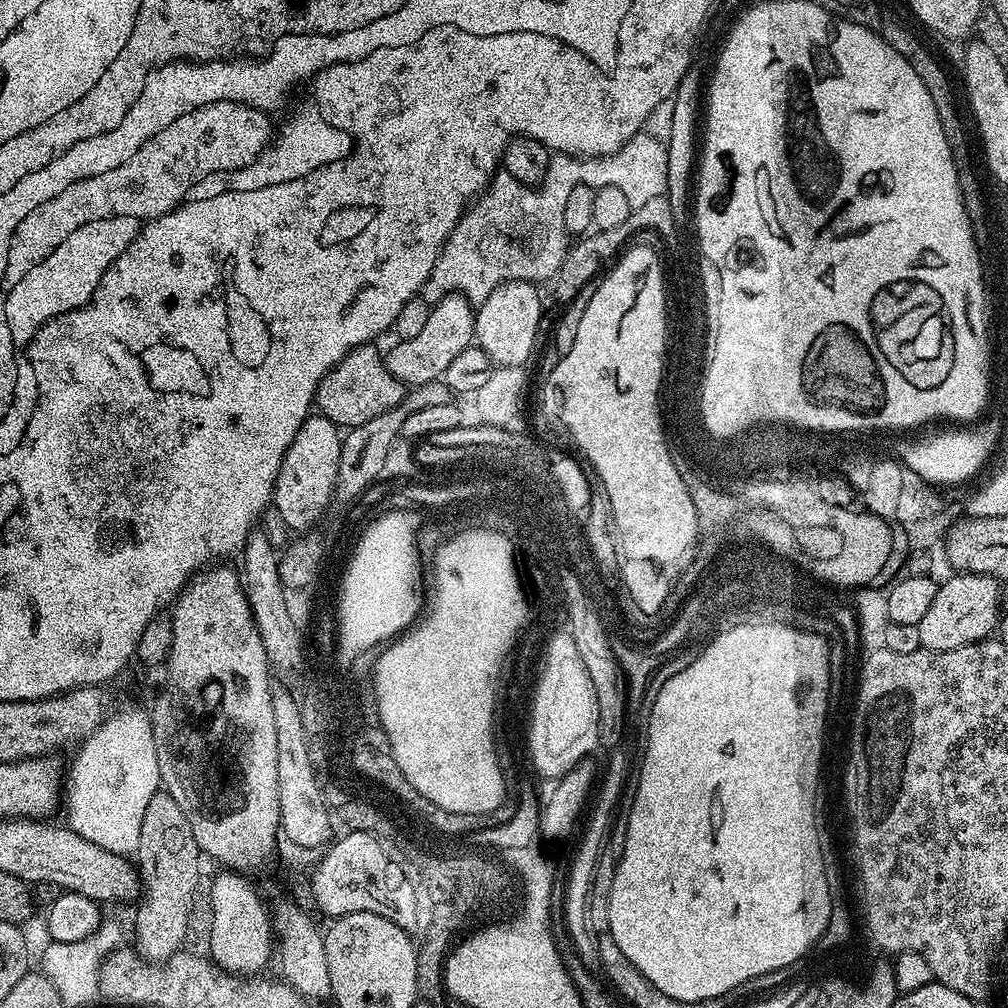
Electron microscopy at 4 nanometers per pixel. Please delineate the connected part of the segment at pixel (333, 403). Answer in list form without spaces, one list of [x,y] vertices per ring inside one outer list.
[[[371,343],[350,350],[342,362],[335,364],[324,375],[316,391],[314,404],[319,415],[334,421],[341,429],[351,430],[398,406],[404,400],[405,393],[406,385],[390,374],[384,364],[384,356],[375,343]]]

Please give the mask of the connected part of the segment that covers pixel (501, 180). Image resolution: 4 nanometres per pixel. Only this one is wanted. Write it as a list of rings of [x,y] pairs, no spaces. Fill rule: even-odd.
[[[647,134],[630,138],[630,142],[622,145],[613,156],[581,158],[556,154],[551,157],[545,178],[538,185],[538,190],[524,185],[506,171],[497,171],[486,191],[469,207],[458,222],[458,226],[454,226],[450,238],[444,243],[438,262],[434,262],[434,270],[428,281],[424,283],[422,299],[431,306],[446,298],[451,292],[459,292],[474,306],[479,306],[482,302],[486,302],[486,298],[490,298],[490,294],[494,294],[497,286],[506,283],[507,280],[551,281],[564,261],[566,233],[562,214],[566,214],[566,202],[570,198],[570,190],[574,190],[574,186],[590,186],[595,189],[602,186],[618,186],[618,190],[626,194],[632,209],[643,206],[646,202],[650,202],[650,198],[658,198],[667,193],[668,154],[663,139],[655,140]]]

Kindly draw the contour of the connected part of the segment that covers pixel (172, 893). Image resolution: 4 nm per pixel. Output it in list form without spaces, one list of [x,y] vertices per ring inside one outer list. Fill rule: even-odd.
[[[163,790],[150,798],[146,815],[142,818],[142,835],[134,854],[142,885],[142,899],[135,905],[134,946],[141,956],[153,963],[166,962],[182,947],[188,934],[196,891],[200,888],[200,860],[202,853],[186,814]]]

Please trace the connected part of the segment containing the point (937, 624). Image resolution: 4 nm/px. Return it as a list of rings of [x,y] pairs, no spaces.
[[[969,572],[952,574],[945,584],[941,583],[934,594],[934,602],[930,602],[930,610],[926,610],[922,622],[916,625],[920,647],[928,648],[932,652],[945,652],[946,650],[958,650],[958,646],[973,644],[975,640],[989,639],[997,631],[998,621],[1002,615],[1000,602],[1001,581],[993,576],[975,576]]]

